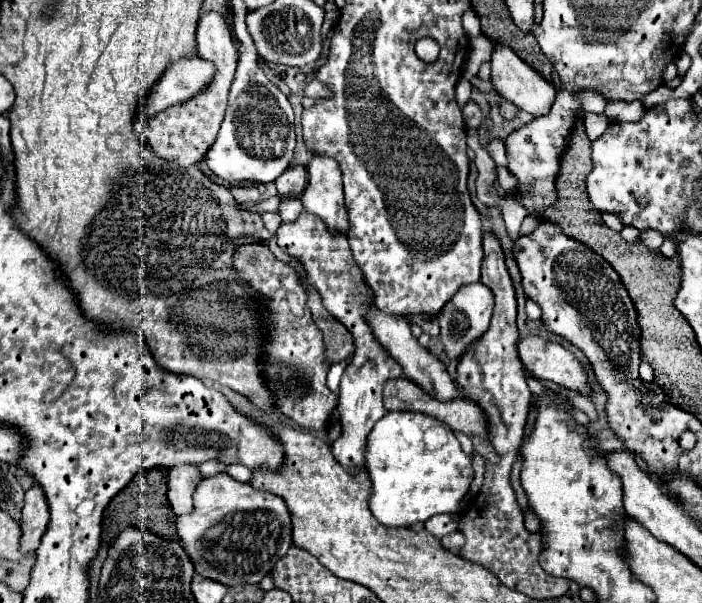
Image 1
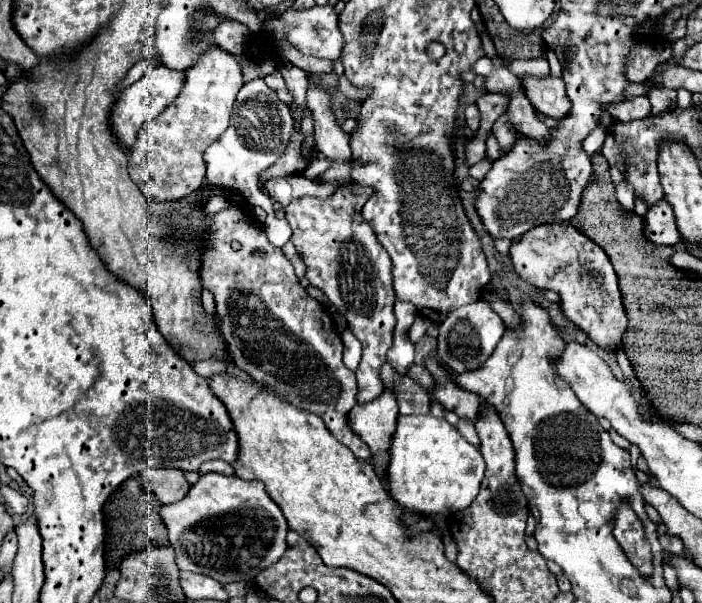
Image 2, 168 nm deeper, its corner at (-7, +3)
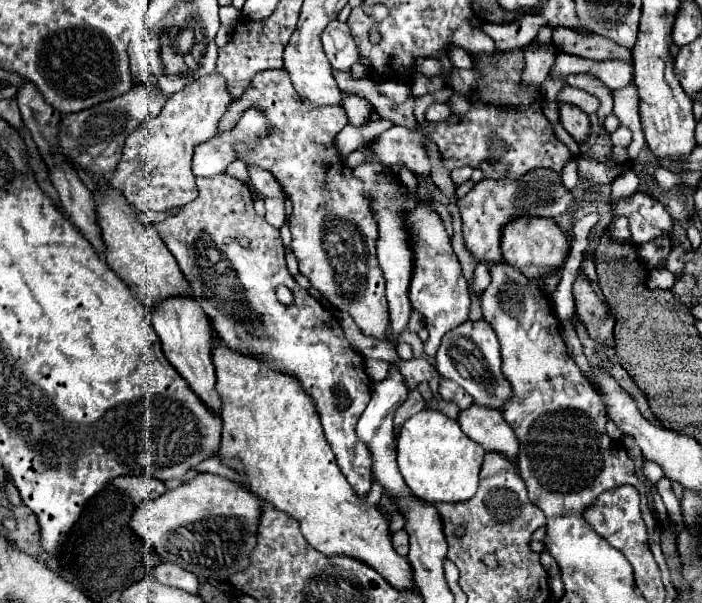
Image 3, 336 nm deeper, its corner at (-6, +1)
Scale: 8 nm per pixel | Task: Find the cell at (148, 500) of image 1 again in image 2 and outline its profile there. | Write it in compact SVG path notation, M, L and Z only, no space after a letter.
M129 478L127 482L123 482L109 498L109 502L105 504L105 532L107 532L107 540L105 540L105 556L107 556L107 568L117 568L121 564L121 558L137 552L137 550L145 550L147 546L167 546L167 526L163 524L161 516L159 516L161 504L157 502L157 498L153 494L149 494L145 488L141 488L141 478Z

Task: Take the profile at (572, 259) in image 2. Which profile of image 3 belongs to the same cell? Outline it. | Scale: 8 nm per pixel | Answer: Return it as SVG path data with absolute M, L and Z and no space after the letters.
M518 216L516 220L510 220L504 226L504 232L500 236L500 248L502 248L502 258L512 266L520 268L528 278L542 278L544 274L564 266L570 252L570 242L568 236L556 226L552 218Z

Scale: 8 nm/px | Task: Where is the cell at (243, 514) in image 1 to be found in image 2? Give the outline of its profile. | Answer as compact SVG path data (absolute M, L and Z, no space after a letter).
M209 472L199 478L195 486L191 486L189 494L175 504L161 508L161 518L169 530L169 542L177 552L177 564L181 570L197 572L215 578L221 584L227 582L253 582L253 578L277 562L287 550L287 532L289 524L281 512L281 508L267 494L263 482L247 482L237 476L225 476L219 472Z

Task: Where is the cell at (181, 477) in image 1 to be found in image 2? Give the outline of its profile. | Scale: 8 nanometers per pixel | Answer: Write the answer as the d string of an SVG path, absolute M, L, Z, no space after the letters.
M157 468L157 470L145 470L143 472L143 486L161 504L173 504L179 502L179 498L185 498L191 484L185 478L185 470L177 468Z

